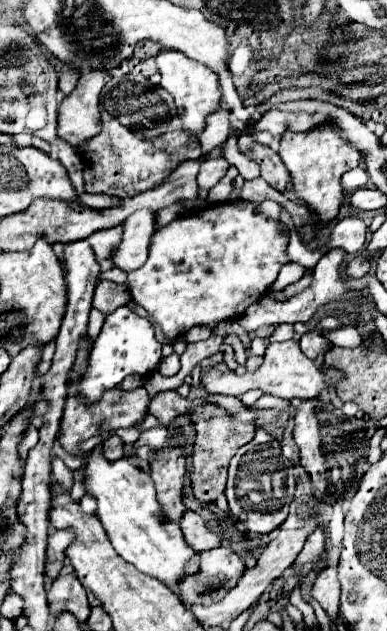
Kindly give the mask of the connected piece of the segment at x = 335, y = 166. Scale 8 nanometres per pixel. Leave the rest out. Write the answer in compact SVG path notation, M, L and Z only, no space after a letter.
M323 122L307 132L285 130L281 136L279 156L291 174L297 196L311 206L311 210L317 214L317 222L323 224L333 220L343 202L343 188L339 182L341 174L355 168L361 158L359 150L355 150L351 142L345 142L341 128L333 122Z

